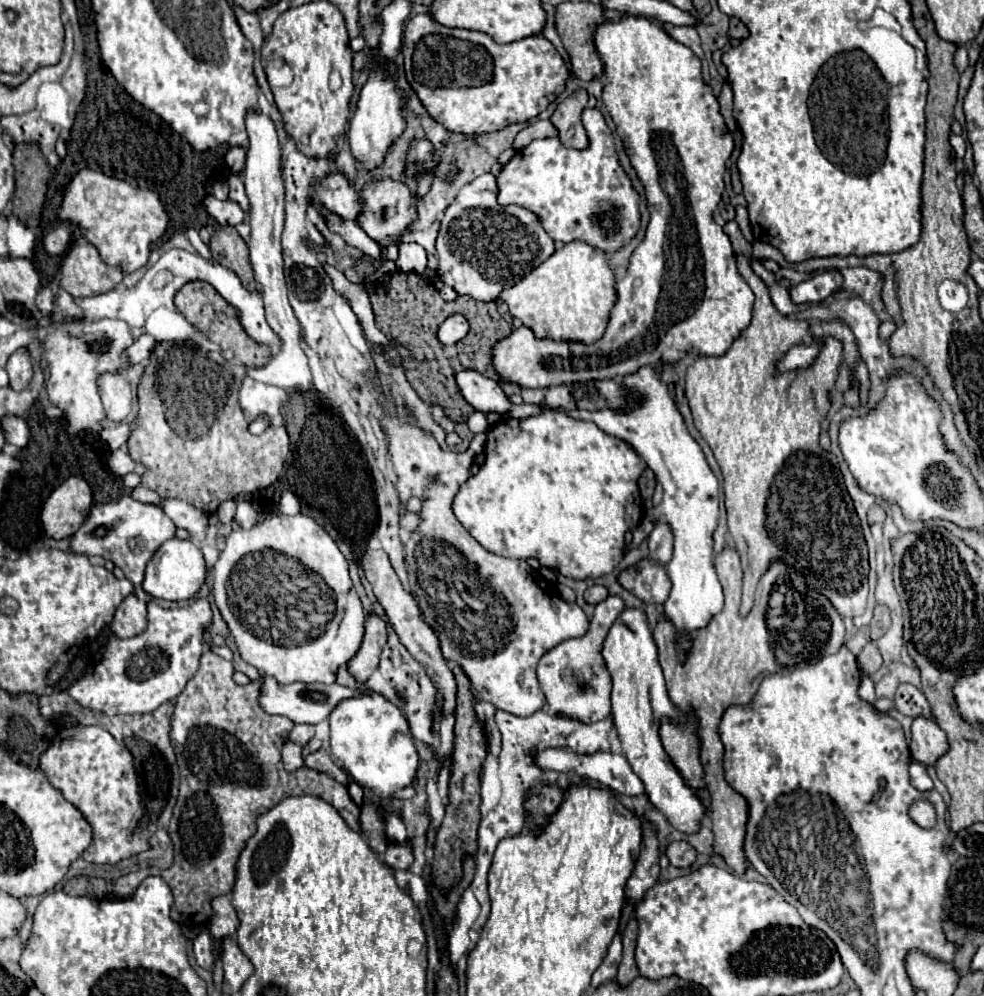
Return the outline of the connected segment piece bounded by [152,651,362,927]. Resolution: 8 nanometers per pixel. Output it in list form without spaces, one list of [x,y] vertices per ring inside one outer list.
[[[206,651],[206,653],[202,655],[202,659],[200,659],[200,669],[198,669],[198,673],[188,681],[186,689],[176,697],[176,709],[174,709],[174,717],[172,717],[172,731],[170,731],[170,737],[172,737],[172,747],[174,747],[174,751],[176,751],[178,767],[180,767],[180,773],[182,773],[180,795],[178,795],[178,801],[176,801],[176,807],[174,807],[174,815],[172,815],[172,821],[170,821],[170,829],[168,829],[168,833],[170,833],[170,837],[172,837],[172,843],[174,843],[174,865],[172,865],[168,871],[158,871],[158,869],[156,869],[152,875],[158,875],[158,877],[162,877],[162,879],[168,883],[168,887],[172,889],[172,895],[174,895],[172,919],[174,919],[176,923],[188,925],[188,927],[204,925],[204,923],[210,919],[210,915],[212,915],[212,907],[210,907],[212,899],[218,897],[218,895],[228,895],[228,893],[232,893],[232,887],[234,887],[234,881],[236,881],[236,861],[238,861],[242,849],[246,847],[246,841],[248,841],[250,835],[254,835],[254,831],[256,831],[256,819],[258,819],[258,815],[270,811],[270,807],[278,805],[282,799],[286,799],[286,797],[290,797],[290,795],[314,795],[314,797],[320,797],[320,799],[324,799],[326,803],[330,803],[330,805],[342,815],[342,819],[348,823],[350,829],[362,833],[362,829],[360,829],[360,807],[350,799],[348,789],[346,789],[342,783],[338,783],[336,779],[328,777],[326,773],[320,775],[318,771],[310,771],[310,769],[298,769],[298,771],[292,771],[292,773],[288,773],[288,771],[284,769],[284,763],[282,763],[282,755],[280,755],[280,753],[282,753],[282,747],[284,747],[284,743],[286,743],[286,739],[288,739],[290,729],[294,727],[294,723],[292,723],[290,719],[282,717],[282,715],[270,715],[270,713],[262,711],[262,707],[260,707],[260,703],[258,703],[258,695],[260,695],[260,691],[262,691],[262,681],[252,681],[250,685],[242,687],[242,685],[236,685],[236,683],[234,683],[232,675],[234,675],[234,667],[232,667],[230,661],[226,661],[226,659],[218,657],[218,655],[214,655],[212,651]]]

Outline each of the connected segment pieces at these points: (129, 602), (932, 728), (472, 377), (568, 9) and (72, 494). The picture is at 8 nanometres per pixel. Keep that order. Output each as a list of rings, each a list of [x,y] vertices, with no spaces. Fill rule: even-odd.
[[[128,595],[114,613],[112,633],[118,637],[134,637],[146,629],[146,603]]]
[[[918,715],[912,723],[912,743],[910,743],[912,761],[918,761],[928,767],[934,765],[946,751],[948,751],[946,733],[930,717]]]
[[[462,371],[456,375],[456,383],[464,395],[464,399],[476,409],[476,411],[482,411],[482,413],[498,413],[498,415],[504,415],[504,413],[510,413],[510,417],[516,417],[516,419],[526,419],[526,417],[532,417],[532,415],[538,415],[538,413],[544,413],[546,407],[542,403],[520,403],[520,405],[514,405],[506,393],[502,391],[502,387],[476,373],[476,371]]]
[[[566,1],[566,3],[556,7],[556,29],[560,33],[560,39],[562,39],[564,47],[566,47],[566,51],[570,53],[574,75],[584,79],[584,81],[592,81],[592,79],[596,79],[596,77],[600,77],[604,73],[602,59],[600,59],[600,55],[598,55],[598,51],[594,47],[594,31],[604,21],[606,21],[606,15],[604,15],[602,3]]]
[[[70,477],[52,491],[44,509],[42,525],[46,535],[54,539],[68,539],[82,527],[90,515],[92,489],[82,477]]]

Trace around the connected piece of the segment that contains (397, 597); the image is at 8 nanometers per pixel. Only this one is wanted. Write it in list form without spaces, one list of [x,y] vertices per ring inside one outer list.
[[[378,549],[378,551],[366,551],[366,555],[362,557],[362,569],[366,573],[366,579],[372,583],[372,589],[380,601],[380,605],[386,609],[388,613],[388,627],[394,629],[398,633],[398,637],[402,639],[402,643],[408,647],[408,651],[412,653],[412,657],[426,669],[426,673],[430,675],[432,683],[438,689],[438,699],[442,703],[442,713],[452,715],[456,711],[456,681],[454,675],[450,671],[448,661],[442,657],[440,645],[438,645],[438,637],[434,635],[434,631],[420,619],[420,609],[418,609],[418,601],[408,595],[400,583],[400,579],[396,577],[388,555]]]

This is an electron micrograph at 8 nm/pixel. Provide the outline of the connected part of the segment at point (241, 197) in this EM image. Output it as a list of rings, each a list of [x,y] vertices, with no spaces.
[[[232,175],[232,177],[230,177],[230,195],[228,195],[228,199],[234,201],[234,203],[238,203],[244,213],[250,211],[250,207],[248,207],[248,197],[244,195],[244,183],[242,183],[240,175]]]

